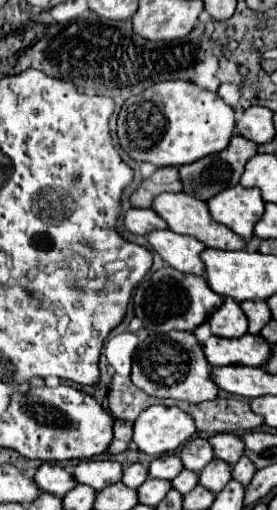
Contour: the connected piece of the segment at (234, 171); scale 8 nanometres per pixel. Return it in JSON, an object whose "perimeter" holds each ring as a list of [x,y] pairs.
{"perimeter":[[[234,135],[230,139],[230,145],[220,151],[220,153],[214,153],[214,155],[208,155],[208,157],[202,157],[194,163],[188,163],[188,165],[182,165],[178,167],[178,173],[180,173],[180,181],[182,181],[182,191],[196,197],[196,199],[202,199],[202,201],[208,201],[210,197],[218,195],[220,191],[228,189],[228,187],[234,187],[238,185],[242,173],[244,173],[244,165],[248,163],[248,159],[252,159],[254,155],[258,153],[258,145],[254,145],[252,141],[246,141],[244,137],[238,137]]]}

